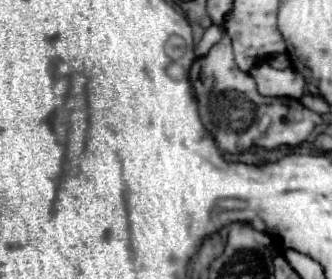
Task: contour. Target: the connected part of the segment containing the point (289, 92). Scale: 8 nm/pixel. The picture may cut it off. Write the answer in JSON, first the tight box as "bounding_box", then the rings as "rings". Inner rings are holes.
{"bounding_box":[250,63,306,99],"rings":[[[260,63],[260,65],[256,65],[256,69],[250,69],[250,75],[256,79],[258,91],[266,97],[294,97],[294,99],[300,99],[304,95],[306,81],[292,67],[280,71],[280,69],[270,67],[268,63]]]}

